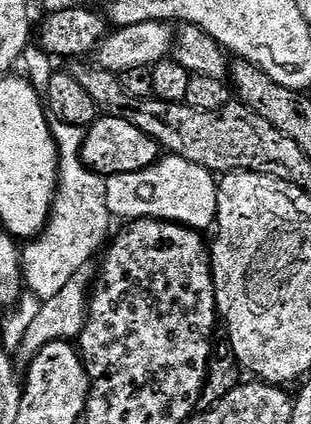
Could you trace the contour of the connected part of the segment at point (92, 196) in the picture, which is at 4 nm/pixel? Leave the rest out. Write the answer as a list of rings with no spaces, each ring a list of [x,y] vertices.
[[[55,122],[51,124],[51,133],[55,135],[55,144],[59,147],[59,186],[57,199],[53,205],[53,215],[38,238],[32,239],[28,248],[21,252],[21,263],[26,287],[31,288],[40,301],[51,300],[71,279],[83,270],[91,260],[91,255],[102,249],[103,235],[107,232],[109,213],[107,205],[95,193],[91,185],[92,173],[83,164],[81,153],[83,150],[84,129],[77,124]]]

